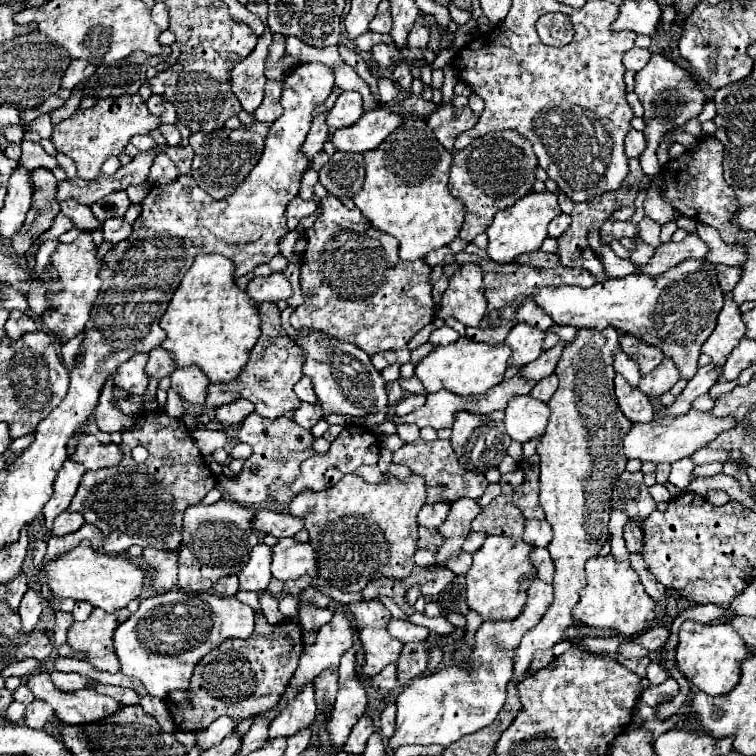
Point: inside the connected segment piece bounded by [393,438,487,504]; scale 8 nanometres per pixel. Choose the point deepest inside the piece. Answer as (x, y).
(446, 480)

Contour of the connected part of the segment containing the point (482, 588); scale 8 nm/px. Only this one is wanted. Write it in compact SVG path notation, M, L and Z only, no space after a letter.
M487 536L485 544L473 554L473 566L467 572L467 604L471 610L477 610L485 620L513 620L523 612L525 606L525 590L527 586L523 584L523 580L531 578L537 574L537 568L531 564L531 548L535 548L533 544L525 542L525 540L511 540L505 536Z

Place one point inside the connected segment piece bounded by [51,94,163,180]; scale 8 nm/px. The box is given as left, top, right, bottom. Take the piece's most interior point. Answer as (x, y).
(105, 129)

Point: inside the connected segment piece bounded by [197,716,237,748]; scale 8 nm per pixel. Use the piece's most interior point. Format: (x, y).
(221, 727)

